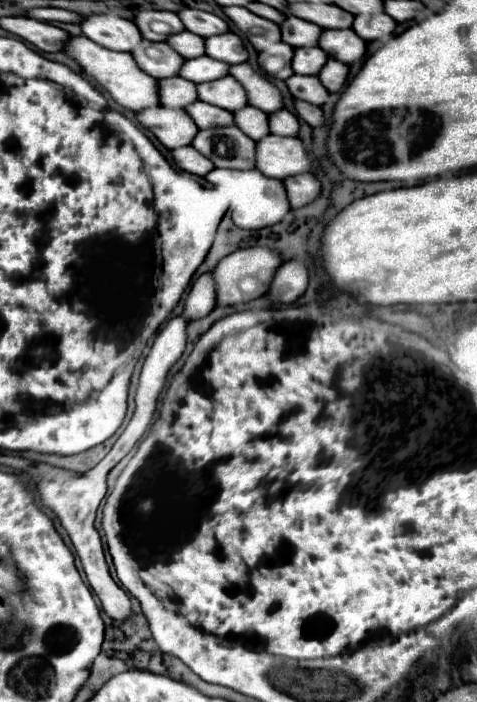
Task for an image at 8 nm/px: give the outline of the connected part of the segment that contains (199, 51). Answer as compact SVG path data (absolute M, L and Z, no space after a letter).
M181 31L175 35L169 35L167 43L179 53L183 55L183 59L195 59L205 55L205 43L199 35L193 35L191 31Z

